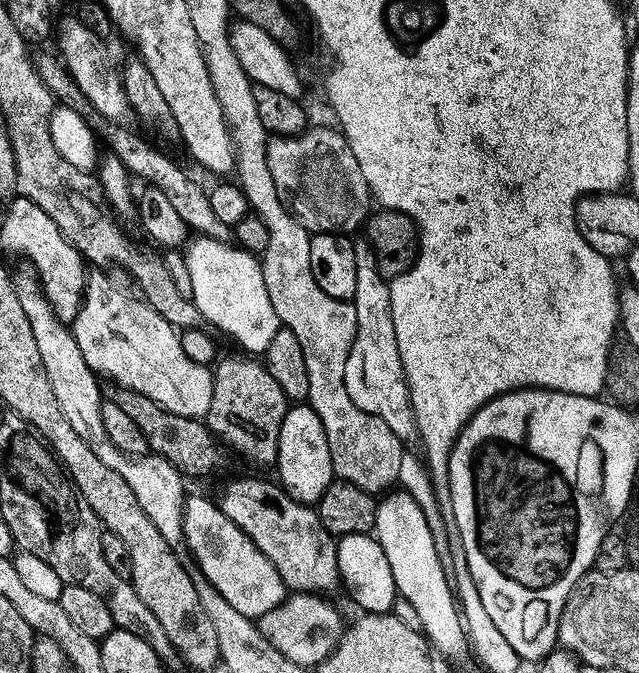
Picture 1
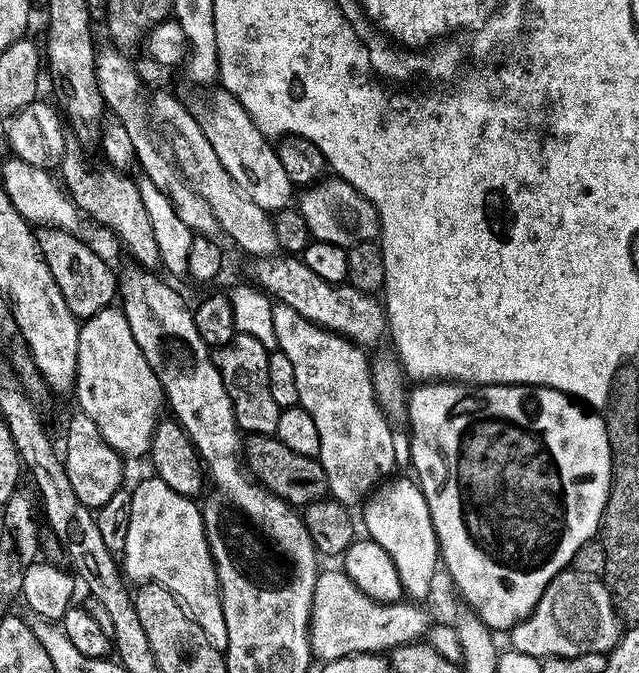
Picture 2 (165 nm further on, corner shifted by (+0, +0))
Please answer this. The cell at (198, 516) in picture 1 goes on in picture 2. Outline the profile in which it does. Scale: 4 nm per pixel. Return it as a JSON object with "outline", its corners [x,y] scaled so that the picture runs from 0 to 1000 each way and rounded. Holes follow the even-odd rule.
{"outline":[[[236,712],[222,715],[207,731],[200,786],[194,790],[191,856],[196,863],[208,862],[213,871],[246,868],[266,877],[333,960],[355,964],[357,938],[315,750],[305,741],[266,728],[260,716]]]}

